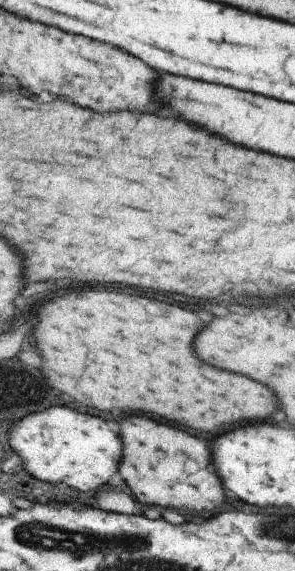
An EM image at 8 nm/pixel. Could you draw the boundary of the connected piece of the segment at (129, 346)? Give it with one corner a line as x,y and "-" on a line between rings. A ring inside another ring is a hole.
84,289
56,297
56,301
46,301
40,307
40,321
34,327
34,337
44,361
42,373
48,385
64,391
74,401
92,409
116,415
134,415
136,411
136,415
150,415
154,419
168,421
206,435
226,433
234,427
234,423
242,425
266,421
276,411
276,399
272,397
272,391
268,387
222,369
216,369
214,379
214,367
196,357
196,353
192,351
192,341
202,327
204,323
194,313
164,301
118,293
114,289
108,293
104,293
104,289

